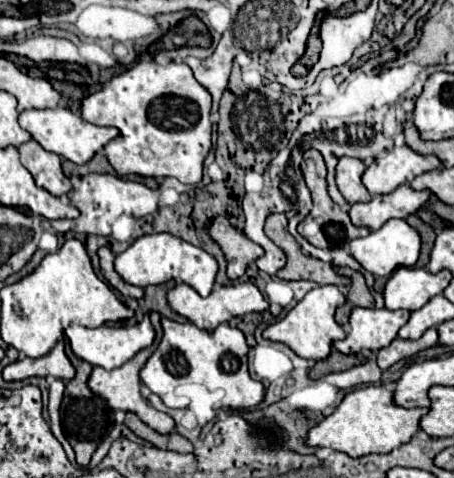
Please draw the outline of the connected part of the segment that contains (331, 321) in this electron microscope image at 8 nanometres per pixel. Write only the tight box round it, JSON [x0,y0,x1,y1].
[263,285,345,361]

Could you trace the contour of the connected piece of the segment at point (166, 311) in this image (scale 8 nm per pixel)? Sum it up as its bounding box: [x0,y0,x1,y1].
[143,283,185,321]

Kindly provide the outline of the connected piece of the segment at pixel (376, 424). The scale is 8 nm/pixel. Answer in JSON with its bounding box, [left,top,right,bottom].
[307,385,427,457]

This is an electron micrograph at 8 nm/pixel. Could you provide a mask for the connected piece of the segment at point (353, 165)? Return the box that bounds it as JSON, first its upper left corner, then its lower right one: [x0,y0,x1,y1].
[337,157,371,203]

